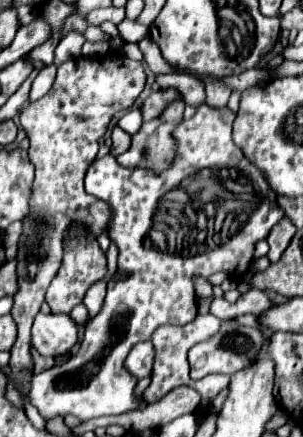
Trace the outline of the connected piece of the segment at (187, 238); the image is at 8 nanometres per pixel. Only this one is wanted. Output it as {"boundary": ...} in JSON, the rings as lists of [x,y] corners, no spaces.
{"boundary":[[[202,103],[198,109],[196,109],[196,115],[188,121],[180,121],[178,127],[174,129],[174,141],[176,141],[176,149],[174,149],[174,159],[172,159],[172,165],[170,169],[162,171],[160,175],[156,175],[154,171],[150,169],[126,169],[126,167],[120,167],[120,163],[116,161],[116,157],[112,155],[104,155],[100,159],[96,159],[90,167],[88,167],[88,173],[86,173],[86,179],[84,179],[84,189],[86,193],[106,201],[110,207],[112,207],[112,219],[108,223],[108,237],[116,243],[118,247],[118,271],[124,271],[126,273],[126,279],[122,283],[108,283],[108,293],[106,293],[106,299],[104,299],[104,305],[100,309],[100,313],[90,319],[86,323],[86,331],[84,331],[84,339],[80,343],[80,349],[78,353],[74,353],[66,363],[62,363],[60,367],[52,367],[48,371],[42,371],[38,375],[34,375],[32,379],[32,389],[30,389],[30,399],[32,403],[38,407],[40,415],[42,417],[54,417],[54,415],[76,415],[80,421],[88,421],[92,417],[100,417],[100,415],[122,415],[122,413],[128,413],[128,411],[134,411],[134,409],[140,409],[144,405],[142,397],[136,397],[134,395],[134,387],[136,387],[136,379],[126,371],[124,367],[124,359],[126,355],[130,353],[130,349],[140,343],[140,341],[148,341],[154,333],[156,327],[160,325],[186,325],[190,323],[194,317],[196,317],[196,297],[194,297],[194,277],[205,277],[212,273],[218,273],[218,271],[226,271],[228,275],[234,277],[236,274],[244,277],[248,267],[250,267],[250,261],[254,259],[254,245],[260,241],[260,239],[266,239],[270,229],[284,217],[282,215],[282,209],[278,207],[278,201],[276,201],[276,193],[272,191],[272,187],[268,185],[264,173],[258,169],[258,167],[252,167],[252,163],[246,159],[246,155],[242,153],[242,149],[238,149],[232,141],[232,123],[236,119],[236,113],[230,111],[228,107],[210,107],[206,103]]]}

